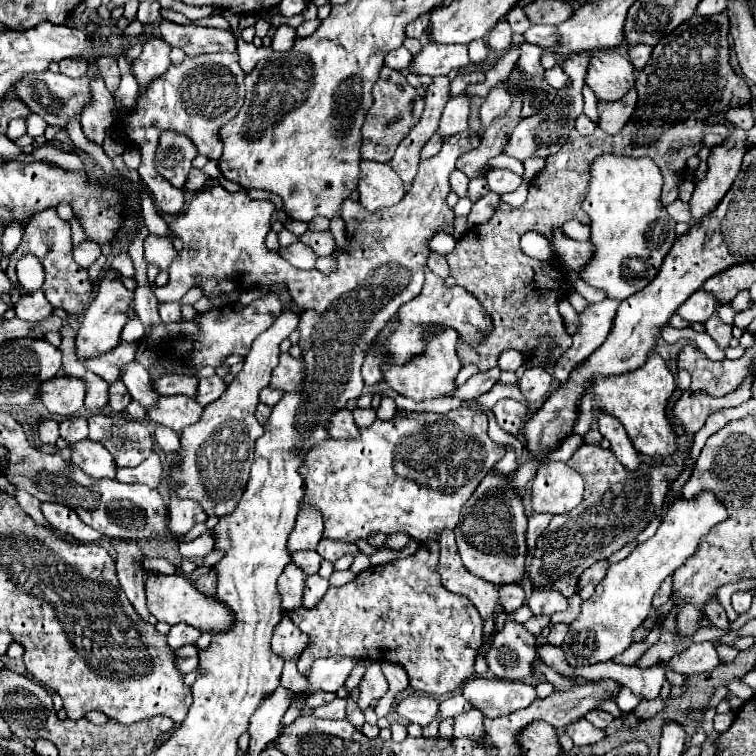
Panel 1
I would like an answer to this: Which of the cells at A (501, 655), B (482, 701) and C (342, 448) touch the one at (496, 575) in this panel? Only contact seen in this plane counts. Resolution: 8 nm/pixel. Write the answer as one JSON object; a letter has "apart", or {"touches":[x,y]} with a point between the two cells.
{"A":"apart","B":"apart","C":{"touches":[472,494]}}

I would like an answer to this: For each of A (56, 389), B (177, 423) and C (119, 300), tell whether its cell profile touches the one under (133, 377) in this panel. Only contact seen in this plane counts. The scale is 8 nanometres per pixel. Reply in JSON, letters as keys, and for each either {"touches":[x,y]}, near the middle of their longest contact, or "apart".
{"A":"apart","B":{"touches":[155,404]},"C":"apart"}

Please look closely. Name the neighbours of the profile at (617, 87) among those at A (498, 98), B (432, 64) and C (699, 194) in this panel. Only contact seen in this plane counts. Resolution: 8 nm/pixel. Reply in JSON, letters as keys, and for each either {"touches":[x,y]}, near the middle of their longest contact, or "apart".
{"A":"apart","B":"apart","C":"apart"}

